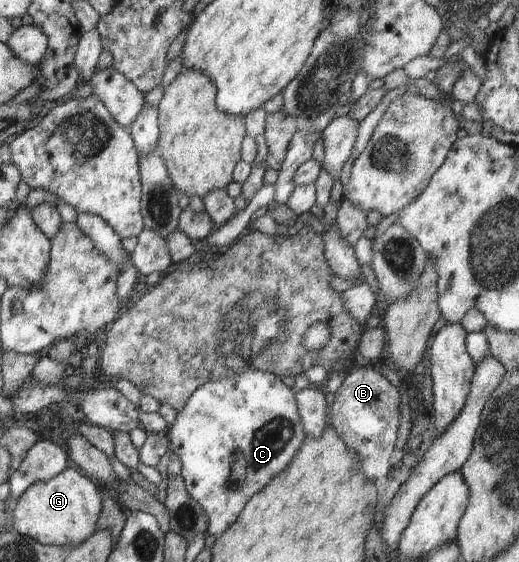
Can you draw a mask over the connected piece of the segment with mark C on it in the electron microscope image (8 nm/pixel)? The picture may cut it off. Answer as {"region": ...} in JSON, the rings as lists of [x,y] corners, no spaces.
{"region":[[[248,369],[243,373],[232,374],[229,377],[221,378],[220,380],[205,382],[199,386],[185,404],[181,411],[177,412],[175,421],[169,425],[167,435],[170,443],[169,449],[177,455],[181,460],[181,474],[184,486],[187,493],[203,508],[207,516],[206,535],[213,536],[215,539],[221,537],[222,533],[234,521],[237,521],[241,510],[245,504],[255,495],[260,492],[272,479],[275,477],[296,455],[300,448],[301,442],[304,440],[306,433],[302,426],[302,421],[298,412],[298,405],[295,393],[287,385],[283,384],[281,378],[278,378],[274,373],[269,373],[266,370]]]}

